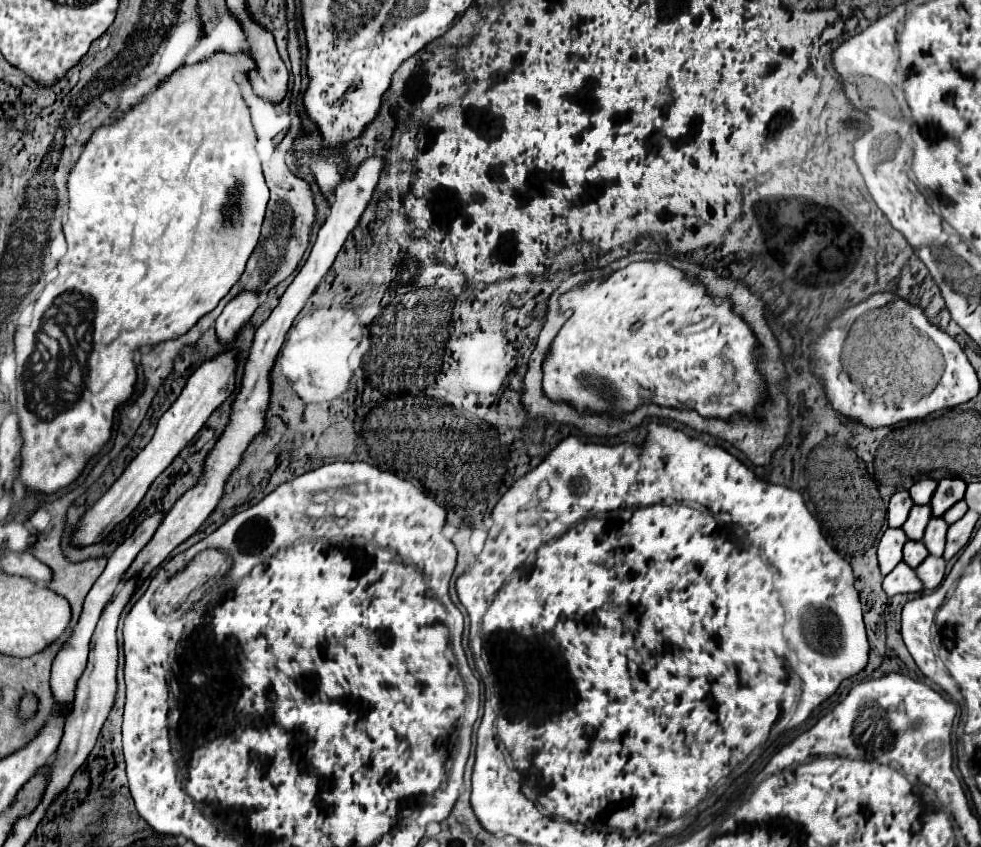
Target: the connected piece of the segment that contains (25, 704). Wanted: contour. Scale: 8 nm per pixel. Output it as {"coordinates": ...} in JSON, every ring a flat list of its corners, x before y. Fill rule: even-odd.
{"coordinates":[[27,695,19,701,19,717,29,719,33,713,35,713,35,699,33,699,33,695]]}

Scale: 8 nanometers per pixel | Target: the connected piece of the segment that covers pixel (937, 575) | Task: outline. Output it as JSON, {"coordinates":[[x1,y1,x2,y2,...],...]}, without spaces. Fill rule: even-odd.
{"coordinates":[[929,555,917,569,915,569,917,577,921,579,925,591,933,591,941,585,943,577,945,577,945,559,943,557,933,557]]}

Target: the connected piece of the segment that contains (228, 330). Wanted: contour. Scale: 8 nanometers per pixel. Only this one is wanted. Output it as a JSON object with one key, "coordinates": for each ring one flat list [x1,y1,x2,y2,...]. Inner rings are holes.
{"coordinates":[[241,291,237,297,233,297,223,313,217,317,217,335,221,343,233,341,241,327,249,321,253,311,259,307,259,293,257,291]]}

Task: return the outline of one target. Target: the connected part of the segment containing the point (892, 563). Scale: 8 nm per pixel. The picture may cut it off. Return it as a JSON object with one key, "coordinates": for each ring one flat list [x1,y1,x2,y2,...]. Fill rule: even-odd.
{"coordinates":[[887,529,883,533,879,547,877,547,879,569,881,569,883,577,889,575,889,571,893,571,893,567,897,567,897,563,901,563,905,541,907,541,907,537,901,529]]}

